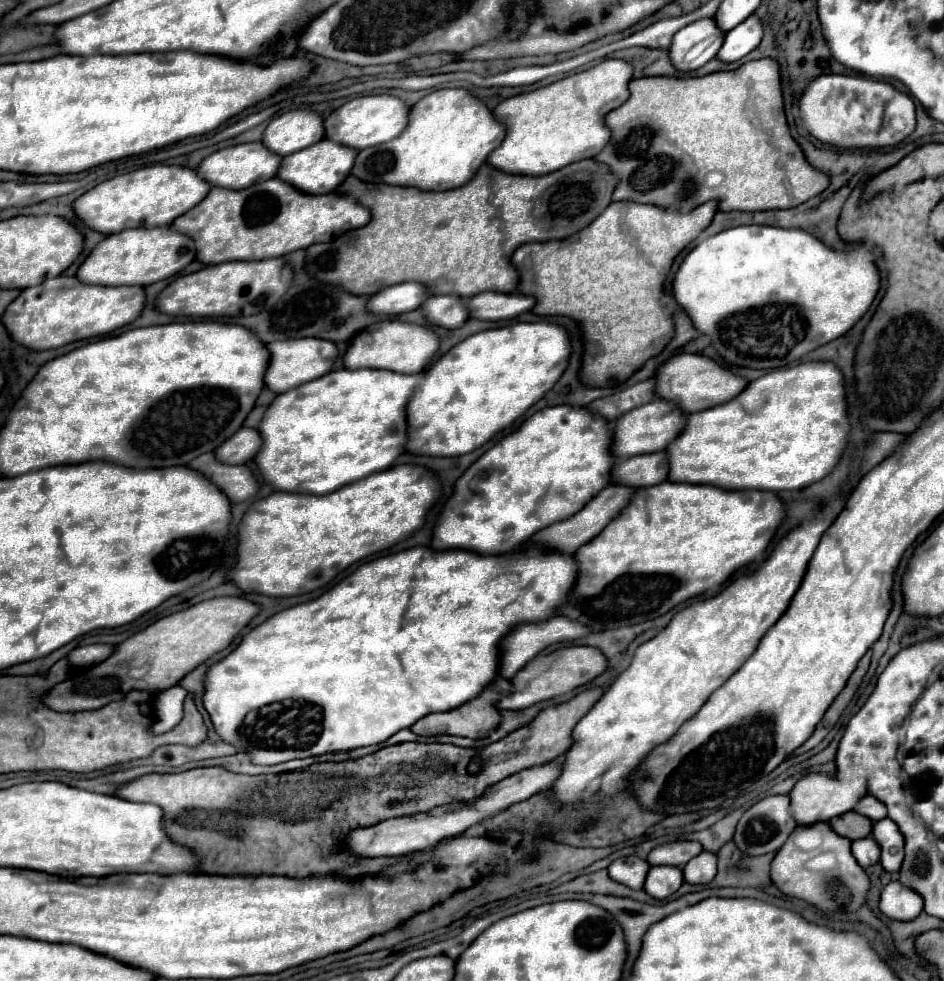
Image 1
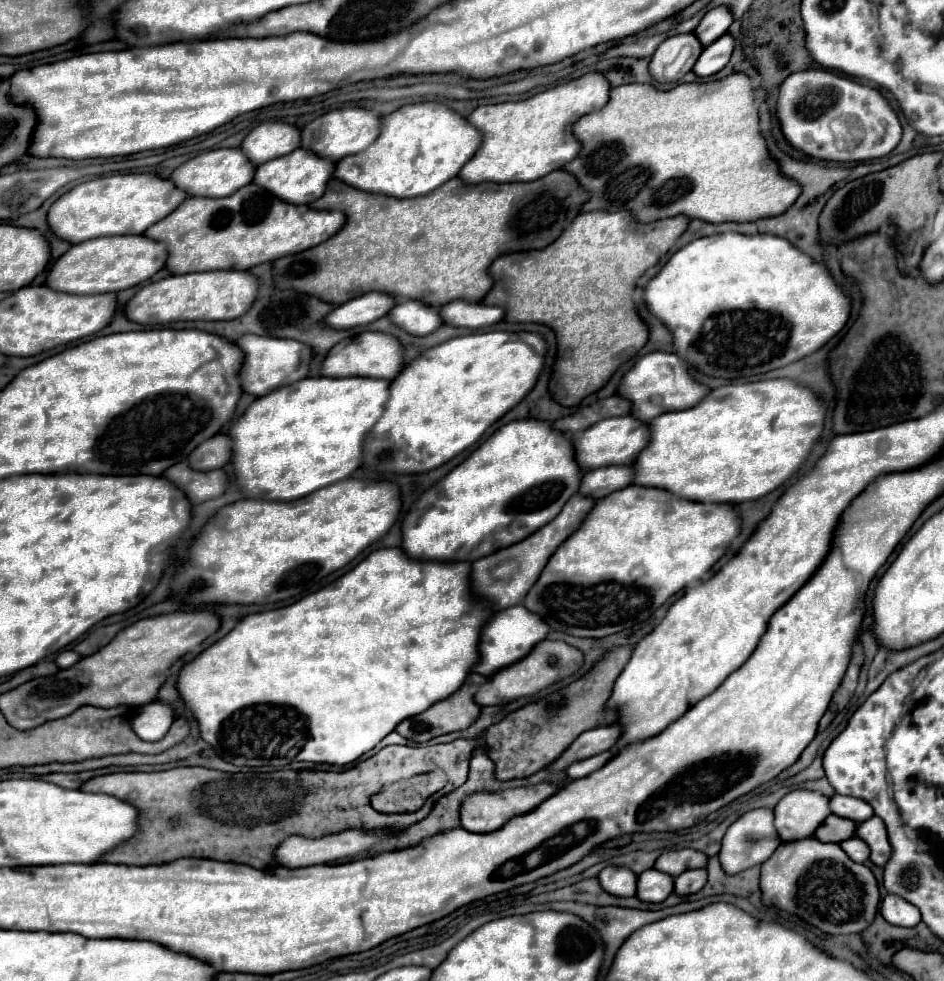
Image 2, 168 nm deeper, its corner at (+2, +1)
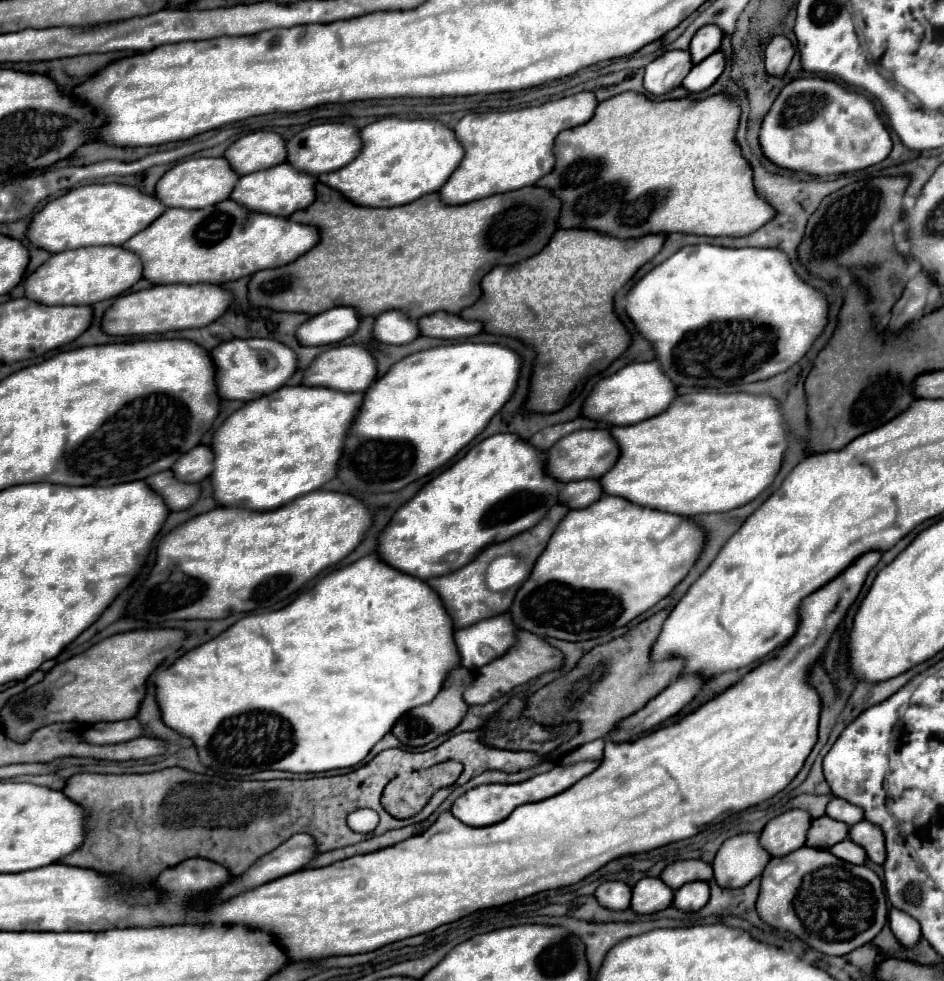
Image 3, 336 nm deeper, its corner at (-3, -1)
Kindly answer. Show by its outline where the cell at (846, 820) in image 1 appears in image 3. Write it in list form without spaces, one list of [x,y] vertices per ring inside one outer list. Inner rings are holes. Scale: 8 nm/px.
[[[822,816],[812,822],[812,828],[808,830],[806,846],[832,848],[832,844],[838,844],[846,838],[848,838],[848,824],[840,820],[832,820],[830,816]]]

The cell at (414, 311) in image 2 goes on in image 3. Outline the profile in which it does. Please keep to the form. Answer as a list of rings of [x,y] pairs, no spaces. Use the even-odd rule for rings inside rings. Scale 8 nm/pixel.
[[[388,310],[376,318],[374,336],[386,344],[408,344],[420,336],[420,328],[404,312]]]

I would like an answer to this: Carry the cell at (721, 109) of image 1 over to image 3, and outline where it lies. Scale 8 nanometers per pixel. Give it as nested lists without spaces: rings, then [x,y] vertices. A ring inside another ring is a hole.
[[[622,92],[614,98],[608,98],[598,104],[592,120],[586,124],[580,124],[576,128],[560,132],[556,138],[556,168],[538,180],[538,186],[550,188],[560,200],[562,200],[562,212],[560,212],[560,228],[592,228],[616,238],[640,238],[654,232],[688,232],[688,234],[700,234],[700,236],[744,236],[752,234],[756,228],[764,226],[776,216],[776,210],[768,204],[764,196],[756,192],[754,186],[754,172],[750,162],[744,158],[740,144],[736,142],[736,132],[740,124],[740,104],[734,96],[720,92],[714,96],[708,96],[704,100],[692,100],[692,98],[678,98],[678,100],[664,100],[654,102],[648,100],[644,94],[638,92]]]

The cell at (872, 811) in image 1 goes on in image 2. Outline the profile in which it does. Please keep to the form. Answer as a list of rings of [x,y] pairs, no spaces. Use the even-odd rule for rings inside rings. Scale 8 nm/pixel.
[[[835,794],[831,800],[831,814],[835,816],[843,816],[843,818],[849,818],[853,822],[865,822],[873,816],[873,808],[859,800],[859,798],[853,798],[853,796],[841,796],[841,794]]]

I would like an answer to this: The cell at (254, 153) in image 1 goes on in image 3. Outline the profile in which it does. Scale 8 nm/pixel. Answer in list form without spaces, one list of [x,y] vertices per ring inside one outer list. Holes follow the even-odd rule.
[[[192,158],[170,168],[156,184],[156,196],[168,208],[206,208],[232,194],[232,188],[240,180],[240,174],[232,170],[224,158]]]

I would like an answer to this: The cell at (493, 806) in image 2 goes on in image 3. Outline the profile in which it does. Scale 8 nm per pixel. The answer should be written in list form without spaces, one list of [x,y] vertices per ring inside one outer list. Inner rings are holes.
[[[586,762],[586,764],[572,764],[572,766],[554,766],[550,772],[534,776],[534,778],[530,778],[526,782],[520,782],[520,784],[482,784],[482,786],[476,786],[476,788],[464,792],[452,804],[452,814],[460,822],[464,822],[468,826],[476,826],[476,828],[498,824],[502,820],[506,820],[512,814],[512,810],[516,810],[522,804],[540,802],[540,800],[546,800],[550,796],[556,796],[556,794],[564,792],[566,788],[576,784],[580,778],[588,776],[590,772],[594,772],[598,768],[598,764],[600,762]]]

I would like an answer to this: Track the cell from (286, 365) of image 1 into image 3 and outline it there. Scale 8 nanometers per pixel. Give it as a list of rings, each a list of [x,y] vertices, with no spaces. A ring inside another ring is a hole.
[[[268,338],[230,340],[214,348],[212,354],[216,360],[218,394],[224,400],[256,400],[276,388],[282,388],[298,366],[298,358],[292,348]]]

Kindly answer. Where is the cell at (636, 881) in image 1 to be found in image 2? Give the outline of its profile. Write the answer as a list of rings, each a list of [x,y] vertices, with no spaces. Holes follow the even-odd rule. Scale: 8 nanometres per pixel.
[[[607,866],[601,870],[601,874],[597,878],[599,878],[599,884],[603,886],[603,890],[607,890],[609,894],[623,896],[623,898],[635,896],[637,876],[629,868]]]

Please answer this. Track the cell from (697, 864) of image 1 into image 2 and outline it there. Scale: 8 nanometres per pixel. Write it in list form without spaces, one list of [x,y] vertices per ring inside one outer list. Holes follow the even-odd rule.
[[[687,870],[679,878],[675,878],[675,894],[689,896],[699,892],[707,882],[707,870]]]

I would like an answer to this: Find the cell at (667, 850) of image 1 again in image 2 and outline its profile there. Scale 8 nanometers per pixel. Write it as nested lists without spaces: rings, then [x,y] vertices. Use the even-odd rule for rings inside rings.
[[[691,848],[663,852],[655,862],[655,868],[659,872],[665,872],[673,878],[677,878],[685,870],[705,868],[705,866],[707,866],[707,856],[703,852],[697,852],[697,850],[691,850]]]

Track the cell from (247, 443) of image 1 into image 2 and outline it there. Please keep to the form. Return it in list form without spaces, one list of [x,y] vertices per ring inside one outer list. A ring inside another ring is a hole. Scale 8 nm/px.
[[[217,434],[215,438],[209,438],[207,442],[199,444],[189,456],[187,456],[187,464],[193,470],[217,470],[223,468],[229,458],[231,458],[231,442],[225,434]]]

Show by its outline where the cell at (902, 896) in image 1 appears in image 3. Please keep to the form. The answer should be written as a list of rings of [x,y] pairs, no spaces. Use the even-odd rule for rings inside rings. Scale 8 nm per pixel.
[[[892,908],[888,922],[890,922],[890,928],[892,928],[894,936],[906,948],[912,948],[920,940],[920,922],[916,922],[908,912]]]

